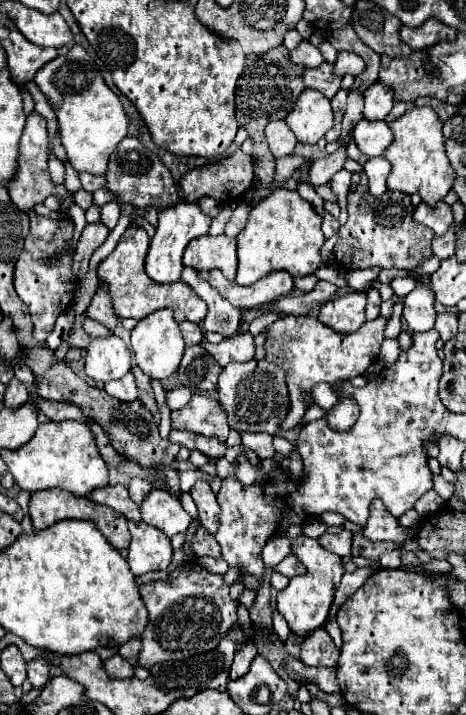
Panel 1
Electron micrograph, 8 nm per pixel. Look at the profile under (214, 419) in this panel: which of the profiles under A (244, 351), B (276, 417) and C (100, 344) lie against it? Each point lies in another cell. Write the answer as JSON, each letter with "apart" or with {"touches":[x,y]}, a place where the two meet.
{"A":"apart","B":{"touches":[224,412]},"C":"apart"}

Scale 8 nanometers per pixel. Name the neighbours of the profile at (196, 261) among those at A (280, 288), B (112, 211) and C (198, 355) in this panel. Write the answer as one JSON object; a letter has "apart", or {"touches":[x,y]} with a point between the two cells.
{"A":{"touches":[222,273]},"B":"apart","C":"apart"}

